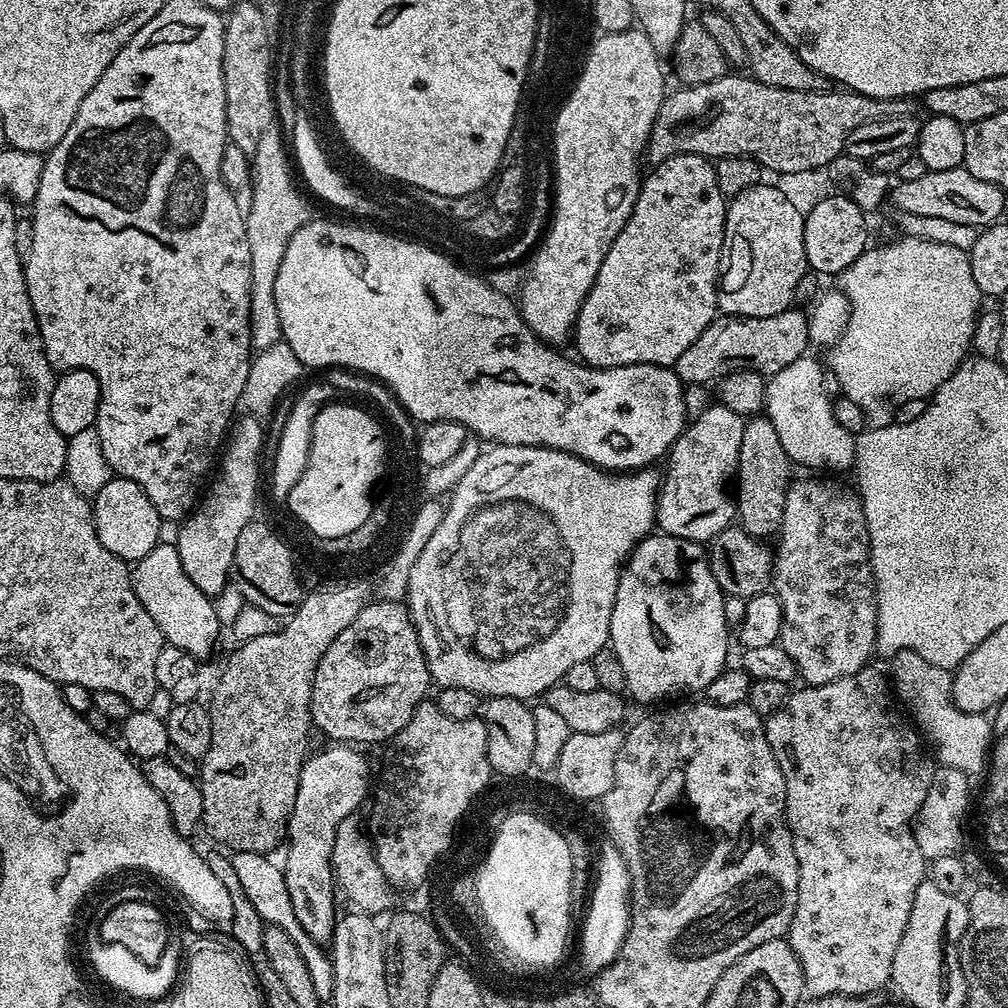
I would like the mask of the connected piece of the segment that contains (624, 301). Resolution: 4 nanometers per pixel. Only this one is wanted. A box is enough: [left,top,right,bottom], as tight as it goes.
[574,154,726,368]

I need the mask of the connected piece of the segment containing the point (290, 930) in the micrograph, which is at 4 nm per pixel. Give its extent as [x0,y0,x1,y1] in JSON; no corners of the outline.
[230,852,334,1002]

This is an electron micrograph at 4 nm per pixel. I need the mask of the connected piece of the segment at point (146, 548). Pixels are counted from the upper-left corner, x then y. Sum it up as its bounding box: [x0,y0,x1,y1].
[92,478,161,562]

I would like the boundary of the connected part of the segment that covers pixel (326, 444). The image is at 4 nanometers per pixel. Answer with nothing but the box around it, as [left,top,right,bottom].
[287,403,380,536]

